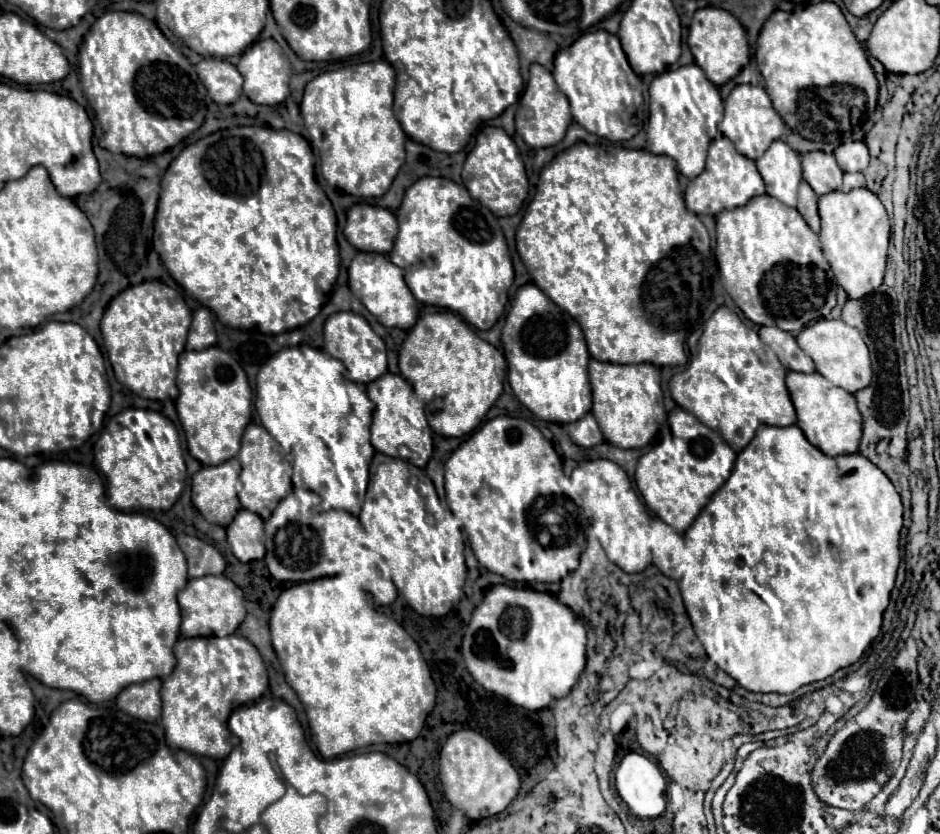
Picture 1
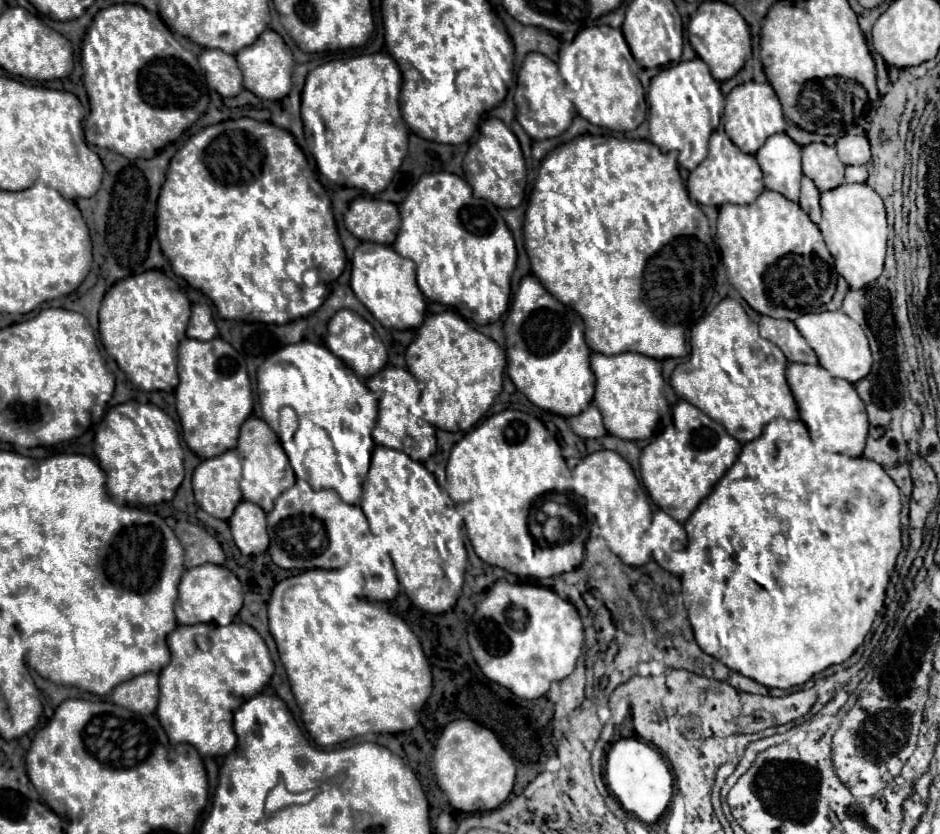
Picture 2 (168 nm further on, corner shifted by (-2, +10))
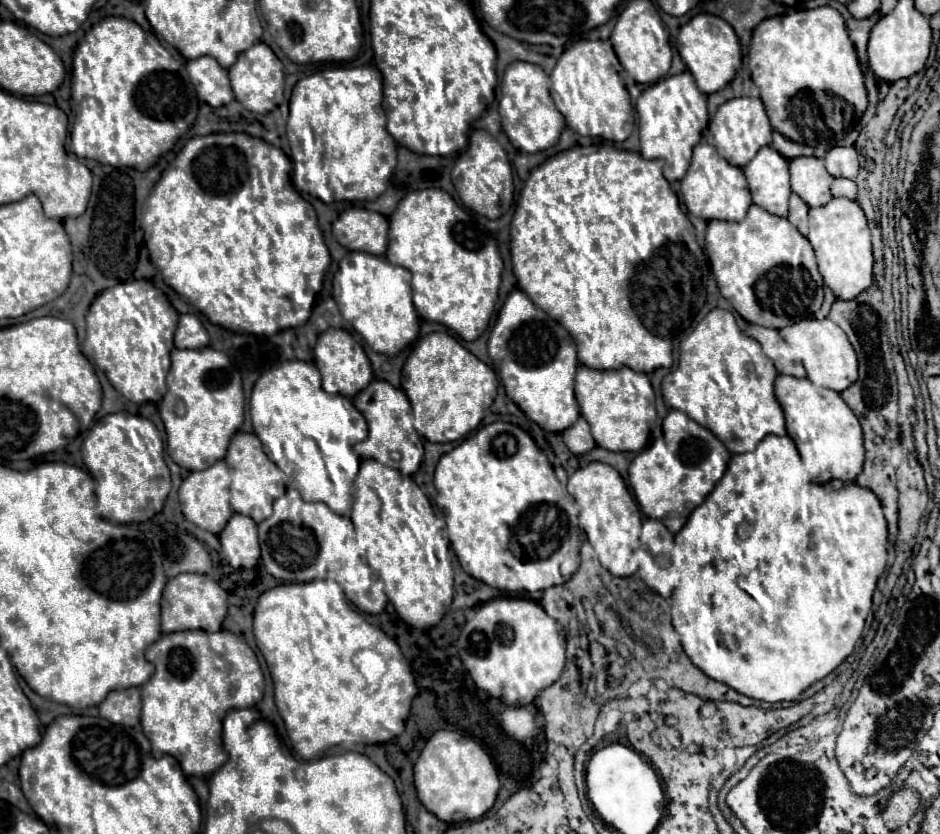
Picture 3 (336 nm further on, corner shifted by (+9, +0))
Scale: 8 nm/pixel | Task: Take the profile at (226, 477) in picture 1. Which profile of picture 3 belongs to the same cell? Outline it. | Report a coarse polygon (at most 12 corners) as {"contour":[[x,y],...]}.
{"contour":[[224,460],[192,472],[180,486],[182,514],[220,534],[230,508]]}

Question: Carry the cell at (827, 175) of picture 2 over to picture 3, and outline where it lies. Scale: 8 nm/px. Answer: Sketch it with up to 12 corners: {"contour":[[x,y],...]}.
{"contour":[[814,156],[790,160],[792,190],[808,206],[832,200],[832,176]]}

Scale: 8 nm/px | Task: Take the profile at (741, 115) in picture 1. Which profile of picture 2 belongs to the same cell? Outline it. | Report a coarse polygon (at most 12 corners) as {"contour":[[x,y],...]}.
{"contour":[[767,82],[727,94],[721,122],[741,152],[755,154],[785,130]]}

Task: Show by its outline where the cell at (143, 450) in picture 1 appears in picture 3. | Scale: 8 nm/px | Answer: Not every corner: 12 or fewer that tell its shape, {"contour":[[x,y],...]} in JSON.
{"contour":[[100,418],[82,444],[96,512],[130,524],[170,492],[148,418]]}

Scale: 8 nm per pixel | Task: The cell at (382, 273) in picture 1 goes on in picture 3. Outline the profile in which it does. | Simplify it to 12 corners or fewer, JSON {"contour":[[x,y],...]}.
{"contour":[[348,252],[332,296],[376,352],[419,338],[406,268]]}

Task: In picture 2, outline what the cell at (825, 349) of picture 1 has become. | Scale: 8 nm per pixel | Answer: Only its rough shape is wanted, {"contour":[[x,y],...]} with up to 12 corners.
{"contour":[[841,310],[795,320],[819,364],[851,384],[871,370],[867,336]]}

